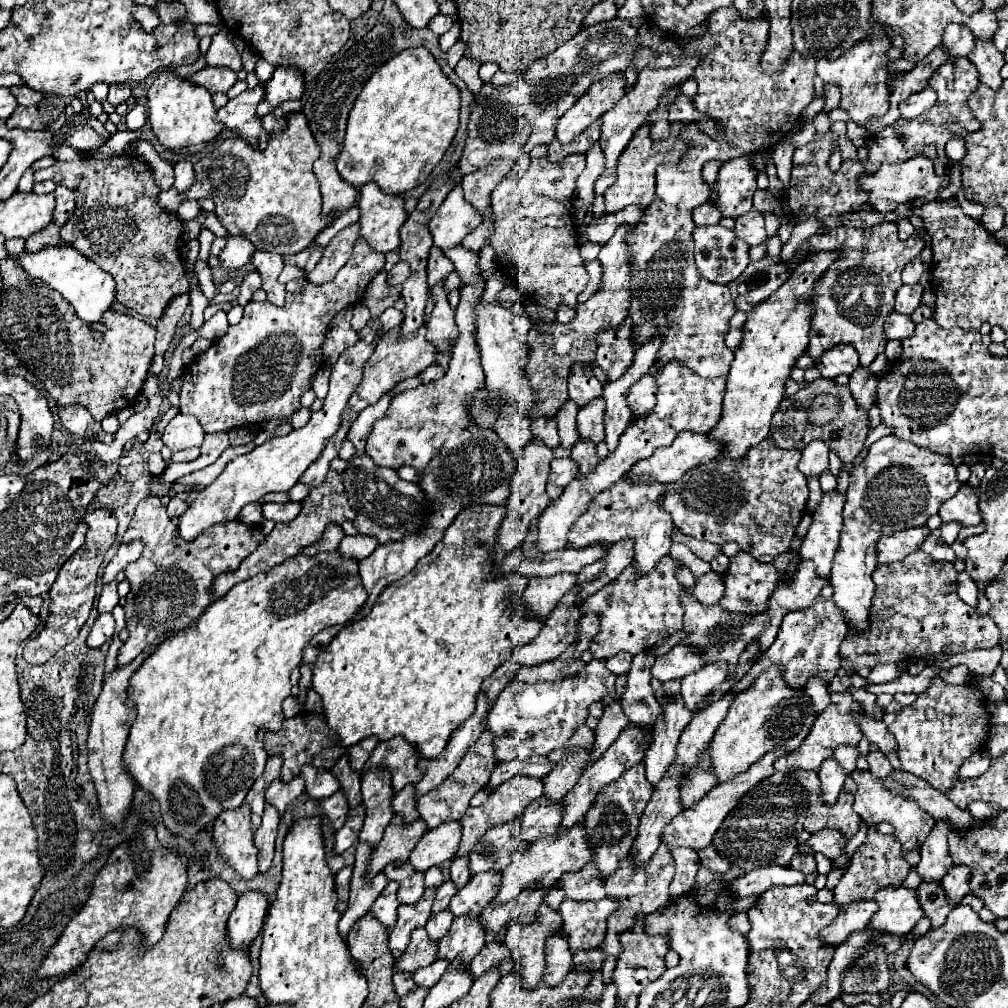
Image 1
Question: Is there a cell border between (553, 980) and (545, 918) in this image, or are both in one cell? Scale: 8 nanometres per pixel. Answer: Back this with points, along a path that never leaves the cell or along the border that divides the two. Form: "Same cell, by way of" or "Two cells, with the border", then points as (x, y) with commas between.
Two cells, with the border (541, 982), (546, 968), (545, 948), (547, 948), (548, 937), (553, 933), (553, 930), (557, 930), (557, 928), (563, 926)

